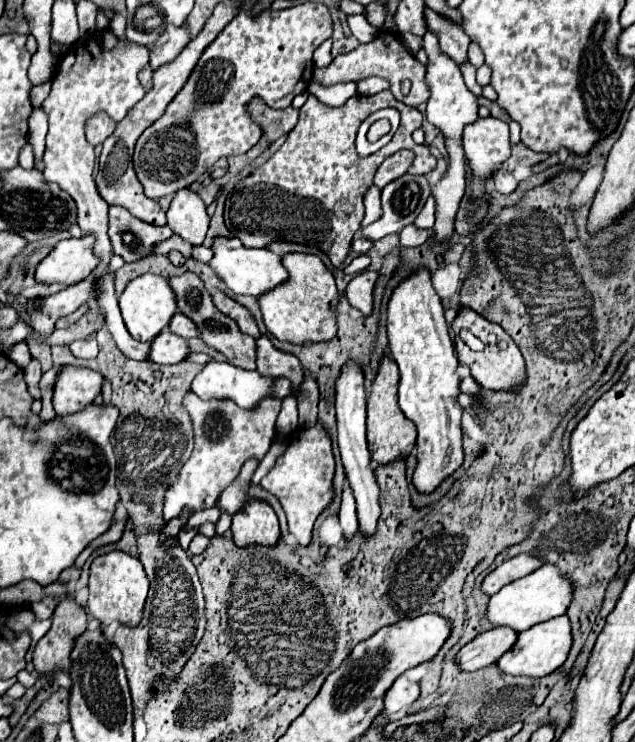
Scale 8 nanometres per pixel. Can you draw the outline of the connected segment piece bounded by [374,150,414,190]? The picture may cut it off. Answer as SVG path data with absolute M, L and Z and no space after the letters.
M400 150L400 152L392 154L390 158L386 158L386 160L378 166L376 176L374 176L374 184L382 190L388 182L392 182L392 180L396 180L398 176L406 174L408 168L410 168L410 164L412 164L412 160L414 160L414 152L412 152L412 150Z

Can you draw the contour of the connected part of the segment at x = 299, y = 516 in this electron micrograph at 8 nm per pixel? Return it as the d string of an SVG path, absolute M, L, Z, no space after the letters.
M320 424L290 434L290 446L284 456L276 460L274 468L262 478L262 486L280 498L284 512L288 516L288 528L296 540L306 546L312 538L312 526L318 514L330 504L334 496L332 476L334 476L334 456L330 446L330 436L322 430Z

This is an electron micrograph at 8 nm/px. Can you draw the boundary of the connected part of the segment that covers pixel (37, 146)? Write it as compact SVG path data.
M36 108L30 116L30 130L28 130L28 142L34 150L34 160L40 162L44 156L44 140L48 132L48 118L42 108Z

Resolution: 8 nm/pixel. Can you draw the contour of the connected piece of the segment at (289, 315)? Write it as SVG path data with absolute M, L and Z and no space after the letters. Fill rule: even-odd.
M300 252L284 254L282 264L288 272L288 280L284 284L278 284L278 288L274 288L272 292L264 292L264 296L258 296L260 312L268 332L278 340L286 340L292 344L332 340L332 336L336 336L334 312L340 298L332 272L318 256Z

